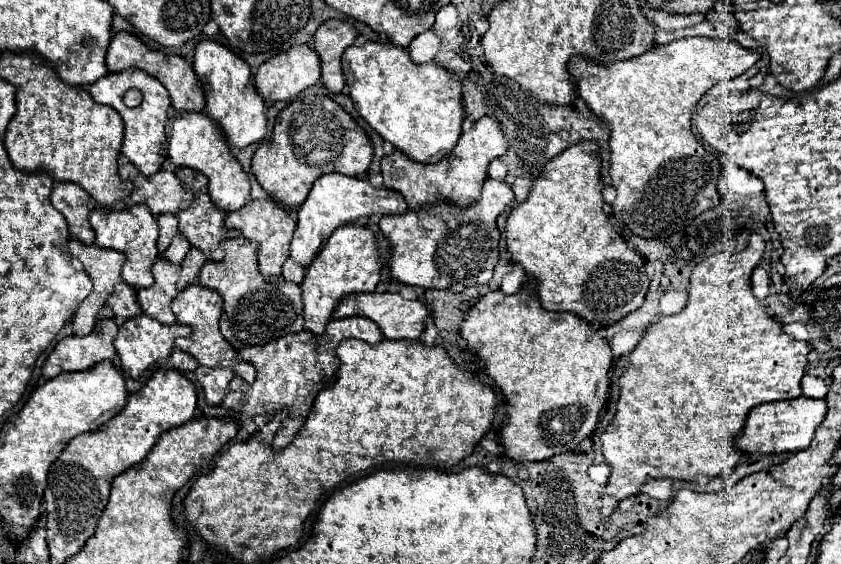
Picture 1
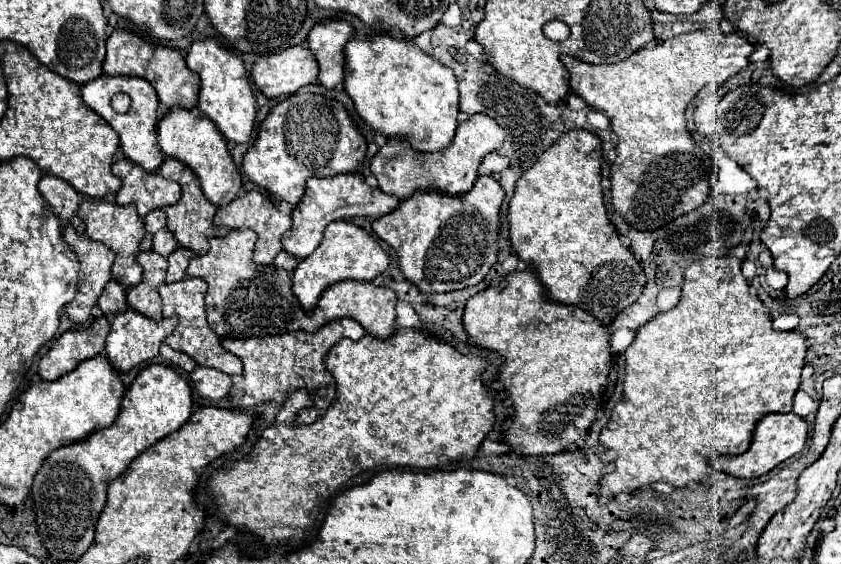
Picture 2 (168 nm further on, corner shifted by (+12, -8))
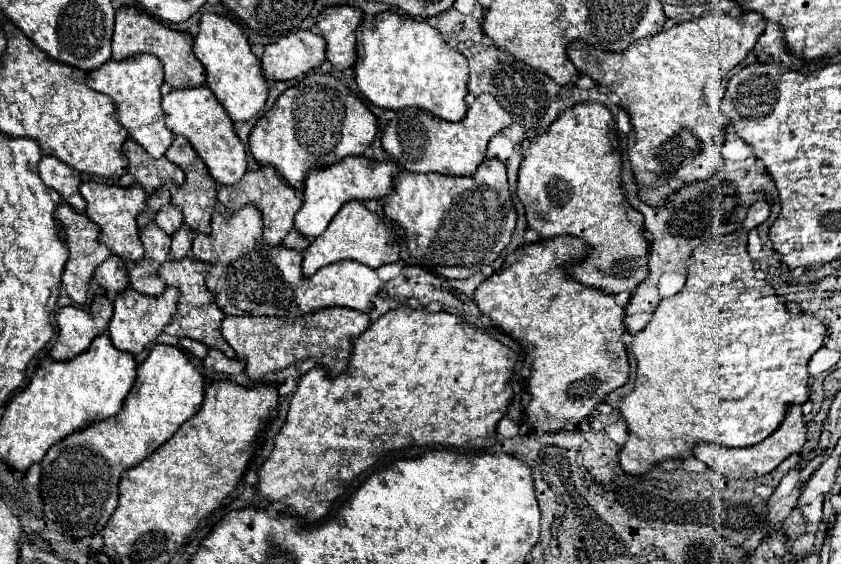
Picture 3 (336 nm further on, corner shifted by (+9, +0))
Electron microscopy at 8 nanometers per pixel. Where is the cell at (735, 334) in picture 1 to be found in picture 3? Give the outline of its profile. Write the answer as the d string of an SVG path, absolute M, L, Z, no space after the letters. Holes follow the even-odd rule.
M741 226L733 234L727 234L725 240L711 240L711 242L699 244L693 250L691 258L693 258L693 264L689 264L685 288L671 298L663 298L659 302L657 310L653 312L651 322L641 332L637 332L631 342L631 350L637 358L637 380L635 380L633 392L627 394L625 398L621 398L621 402L619 402L619 414L627 422L627 432L629 432L629 440L625 442L625 446L621 448L621 454L619 454L619 464L631 476L641 476L665 460L683 460L683 458L687 460L693 456L693 448L699 442L717 442L721 446L743 448L743 446L753 446L753 444L765 440L781 424L789 404L803 404L807 400L807 396L809 396L807 362L823 346L825 326L817 318L813 318L809 314L799 314L799 316L791 318L787 314L785 302L781 302L777 296L761 294L761 288L765 286L765 282L753 278L753 274L755 274L753 260L747 254L747 228Z

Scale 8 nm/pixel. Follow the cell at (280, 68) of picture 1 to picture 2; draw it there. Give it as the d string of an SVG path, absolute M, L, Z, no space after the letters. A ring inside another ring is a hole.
M298 44L286 48L282 54L262 56L254 62L252 78L266 98L290 96L302 86L312 84L318 76L318 62L314 54Z

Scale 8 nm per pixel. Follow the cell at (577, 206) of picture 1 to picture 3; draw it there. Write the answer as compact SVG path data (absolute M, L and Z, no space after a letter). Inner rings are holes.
M585 102L577 104L577 108L571 108L569 112L563 112L549 126L545 136L531 142L529 152L519 168L517 190L515 190L527 212L527 228L535 230L543 240L561 234L571 234L587 242L589 248L585 252L585 258L577 264L569 264L567 272L577 282L589 288L597 288L605 294L633 292L649 276L649 266L647 266L649 244L641 236L643 216L635 208L631 212L619 186L619 170L621 170L621 154L619 154L613 116L609 108L605 108L603 104Z

